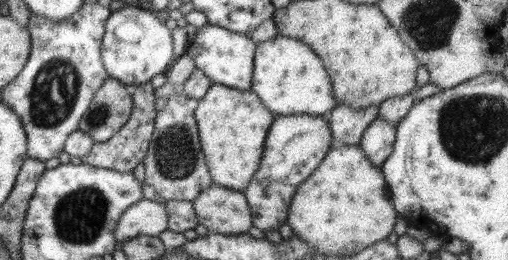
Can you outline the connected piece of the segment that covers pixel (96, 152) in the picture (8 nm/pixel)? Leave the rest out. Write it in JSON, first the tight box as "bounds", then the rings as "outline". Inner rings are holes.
{"bounds":[81,82,156,172],"outline":[[[151,82],[141,85],[133,85],[132,93],[132,112],[130,112],[130,120],[120,128],[120,130],[107,140],[106,142],[94,143],[90,153],[86,153],[81,160],[84,164],[103,169],[110,169],[118,172],[133,171],[140,162],[144,160],[150,146],[152,134],[155,131],[156,96],[154,95],[154,87]]]}

